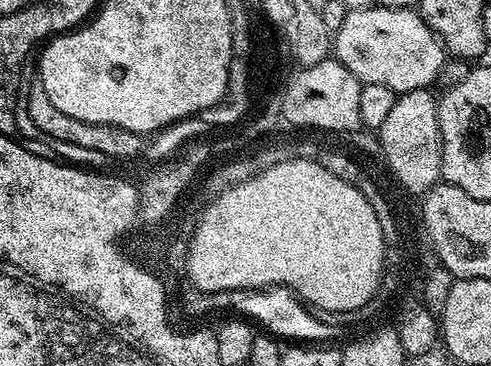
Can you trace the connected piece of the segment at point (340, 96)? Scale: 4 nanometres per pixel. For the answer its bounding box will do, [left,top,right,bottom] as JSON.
[285,58,362,131]

